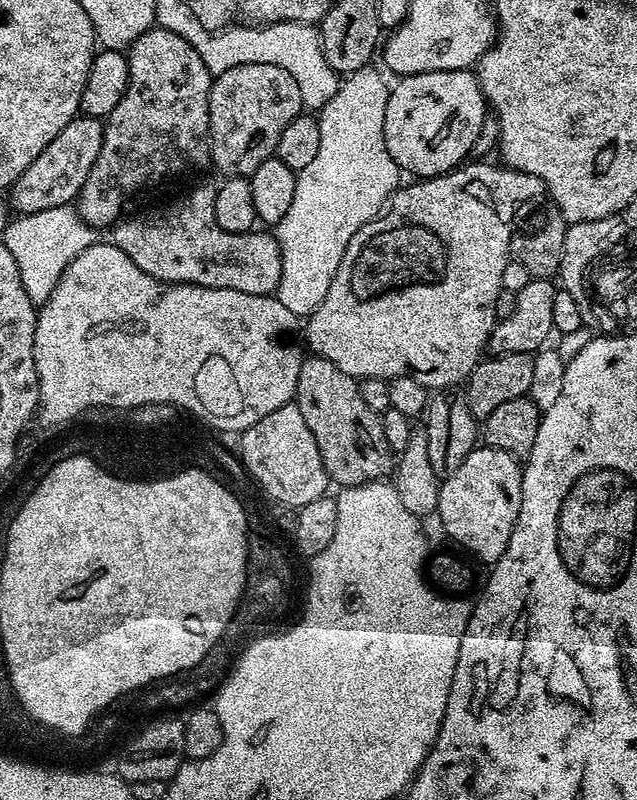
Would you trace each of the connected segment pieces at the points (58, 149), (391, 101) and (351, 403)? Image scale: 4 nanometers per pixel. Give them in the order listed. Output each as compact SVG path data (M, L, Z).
M77 115L70 121L22 170L22 174L14 181L10 189L10 204L19 215L38 214L38 210L54 210L55 208L67 208L79 196L86 178L90 178L90 170L94 162L98 162L98 150L102 150L103 123L97 117Z
M456 69L449 72L416 73L413 76L401 75L396 82L391 85L386 102L384 137L386 150L390 150L390 158L394 158L401 173L413 172L416 178L441 176L465 163L472 155L475 138L482 130L486 115L486 101L476 81L475 71Z
M307 355L299 371L294 403L314 434L323 466L335 485L352 487L367 484L372 480L385 479L386 474L391 473L394 454L389 450L386 434L382 431L379 413L363 401L359 381L355 377L339 370L329 359Z

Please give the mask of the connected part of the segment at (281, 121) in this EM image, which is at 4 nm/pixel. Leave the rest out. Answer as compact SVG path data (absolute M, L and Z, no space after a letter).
M240 65L225 73L217 75L210 90L210 126L208 127L208 143L210 160L221 172L221 177L231 178L243 176L250 178L262 162L273 159L278 138L282 138L282 130L294 122L294 118L302 115L304 108L301 91L293 75L288 74L279 66L272 65Z

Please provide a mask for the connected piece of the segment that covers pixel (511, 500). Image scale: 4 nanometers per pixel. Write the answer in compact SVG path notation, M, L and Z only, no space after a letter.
M487 446L473 448L454 474L443 477L435 515L440 516L445 534L456 543L453 545L488 566L502 558L506 542L510 542L510 534L514 534L518 522L523 477L521 461L506 454L506 450Z

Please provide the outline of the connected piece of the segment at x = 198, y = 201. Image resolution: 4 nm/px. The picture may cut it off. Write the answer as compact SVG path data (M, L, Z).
M198 186L178 200L156 210L150 210L127 219L121 219L112 230L112 242L140 270L145 270L156 280L173 284L202 285L212 289L242 290L259 296L275 293L281 278L281 250L273 233L253 230L230 234L223 230L214 215L216 188Z

